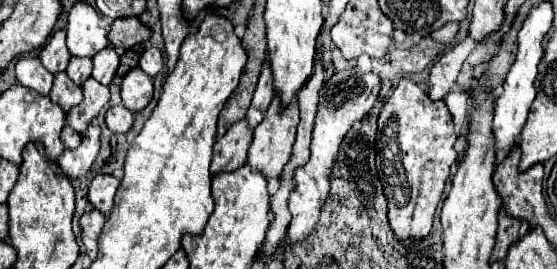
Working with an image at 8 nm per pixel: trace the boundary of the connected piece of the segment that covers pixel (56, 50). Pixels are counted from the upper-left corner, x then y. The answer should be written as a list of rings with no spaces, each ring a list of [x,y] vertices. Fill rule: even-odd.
[[[55,31],[49,41],[43,45],[43,51],[41,51],[41,61],[45,65],[45,69],[49,69],[51,73],[57,73],[57,71],[65,71],[67,69],[67,63],[71,59],[69,55],[69,49],[65,47],[65,31]]]

